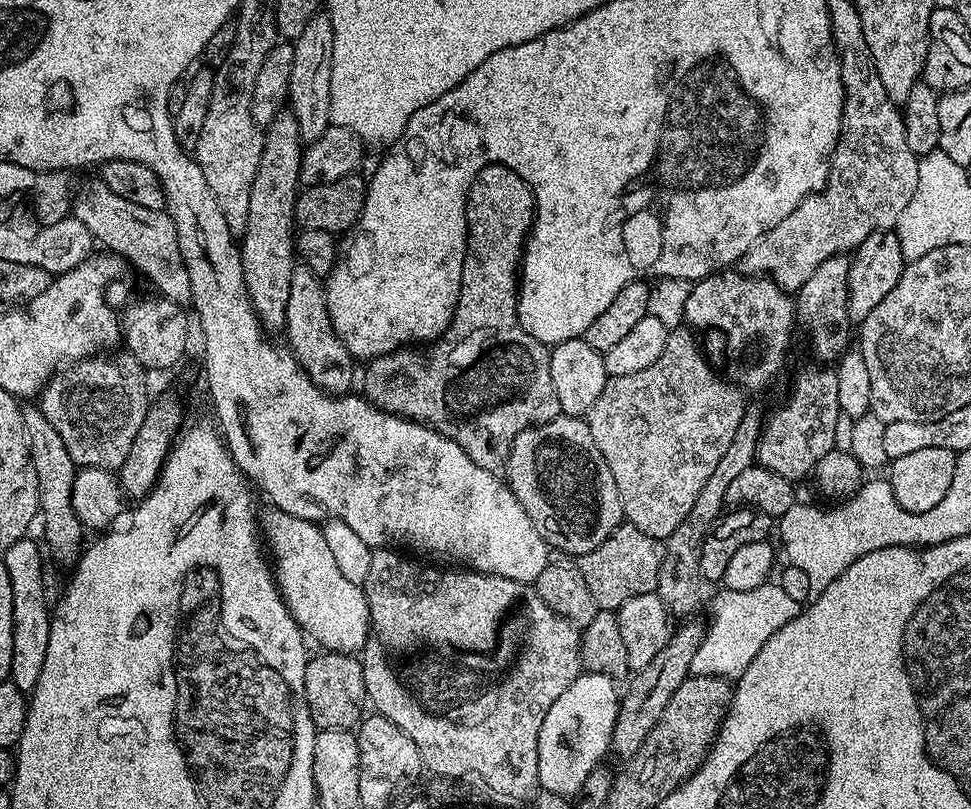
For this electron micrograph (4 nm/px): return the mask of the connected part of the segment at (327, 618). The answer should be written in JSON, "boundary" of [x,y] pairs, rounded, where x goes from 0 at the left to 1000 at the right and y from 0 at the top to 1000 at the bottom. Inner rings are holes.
{"boundary":[[[276,628],[273,633],[271,629],[266,638],[266,651],[282,698],[284,726],[309,780],[339,806],[370,807],[379,787],[377,734],[372,723],[360,719],[348,705],[348,693],[340,675],[336,675],[333,651],[288,628]]]}

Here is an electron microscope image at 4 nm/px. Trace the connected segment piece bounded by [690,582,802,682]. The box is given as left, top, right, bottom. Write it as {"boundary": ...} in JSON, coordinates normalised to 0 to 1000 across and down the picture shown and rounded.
{"boundary":[[[792,719],[781,724],[771,732],[751,732],[742,729],[742,733],[733,742],[733,768],[728,768],[725,787],[719,799],[719,805],[715,808],[715,818],[711,818],[711,832],[715,836],[739,836],[744,841],[757,842],[781,813],[781,803],[809,774],[818,763],[826,755],[826,748],[818,744],[818,739],[809,735],[809,729],[805,729],[802,719]]]}

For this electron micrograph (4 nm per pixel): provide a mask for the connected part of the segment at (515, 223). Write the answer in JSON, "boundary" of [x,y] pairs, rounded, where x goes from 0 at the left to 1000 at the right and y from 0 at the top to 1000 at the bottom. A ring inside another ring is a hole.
{"boundary":[[[503,203],[501,206],[486,221],[486,227],[482,232],[482,244],[480,245],[480,274],[482,276],[482,302],[478,307],[478,323],[476,324],[476,349],[474,350],[474,362],[472,363],[472,373],[470,375],[470,382],[465,384],[465,397],[462,398],[461,405],[458,408],[456,419],[447,420],[438,424],[436,428],[417,428],[410,431],[408,435],[402,438],[393,438],[392,440],[386,440],[383,445],[378,446],[376,460],[373,460],[373,470],[375,465],[375,481],[373,481],[373,488],[375,493],[380,494],[387,504],[392,504],[395,509],[401,509],[407,514],[415,514],[418,519],[426,519],[430,524],[438,524],[441,529],[446,529],[451,536],[455,536],[459,541],[463,541],[463,546],[472,546],[472,551],[476,551],[480,556],[480,561],[484,561],[484,566],[492,576],[496,576],[501,581],[505,581],[509,585],[514,585],[516,580],[523,572],[523,562],[525,561],[525,551],[529,546],[529,541],[538,532],[543,529],[549,529],[552,524],[561,524],[571,518],[572,514],[578,513],[577,503],[575,502],[575,487],[571,487],[571,471],[566,467],[566,443],[564,436],[566,434],[565,426],[560,425],[555,420],[543,404],[542,407],[536,402],[536,391],[531,387],[531,335],[536,331],[536,320],[540,316],[540,295],[544,292],[544,286],[549,286],[550,282],[550,263],[552,253],[554,251],[553,244],[548,241],[548,231],[545,230],[539,220],[532,215],[529,210],[525,210],[520,203]]]}

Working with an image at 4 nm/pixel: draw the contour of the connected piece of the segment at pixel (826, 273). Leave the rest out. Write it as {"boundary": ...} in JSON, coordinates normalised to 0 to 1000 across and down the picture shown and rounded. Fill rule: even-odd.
{"boundary":[[[872,315],[860,316],[847,324],[834,344],[819,362],[820,394],[832,414],[832,425],[844,447],[861,447],[875,430],[873,414],[878,414],[880,400],[873,394],[873,340],[875,321]],[[856,445],[856,446],[853,446]]]}

